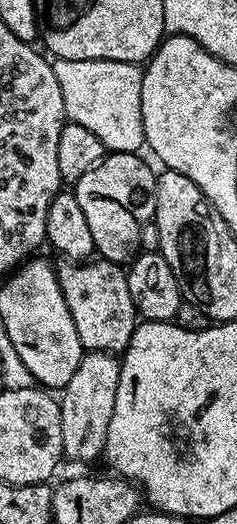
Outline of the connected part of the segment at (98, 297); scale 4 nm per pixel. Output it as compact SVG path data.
M88 259L60 264L57 276L65 295L65 307L69 307L69 315L73 315L73 327L77 327L77 339L81 339L84 350L118 354L126 349L137 324L127 269L114 261Z

